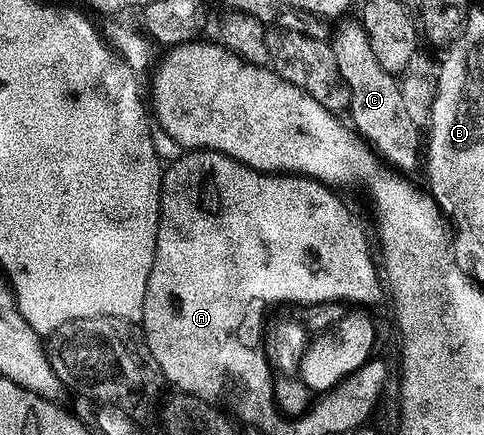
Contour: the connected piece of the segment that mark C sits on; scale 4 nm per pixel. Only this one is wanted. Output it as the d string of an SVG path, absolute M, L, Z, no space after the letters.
M350 18L337 21L338 29L335 32L333 29L329 45L334 52L342 80L350 87L349 119L358 135L372 145L383 161L401 166L403 169L410 168L414 164L414 159L417 156L419 159L420 156L420 128L412 122L411 115L404 106L402 85L396 79L395 73L386 72L384 66L380 66L380 61L376 59L376 54L368 42L364 26L357 19L346 19Z

